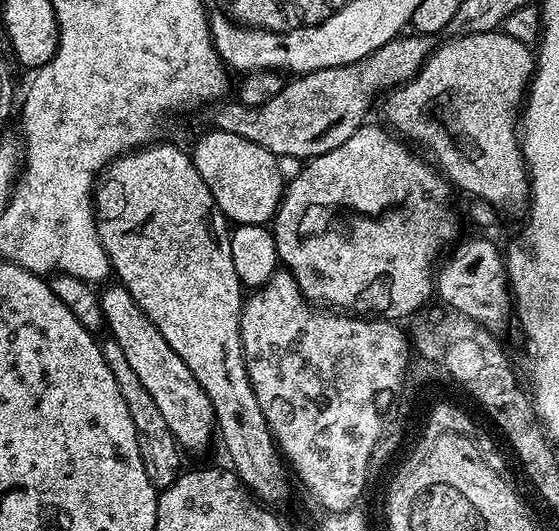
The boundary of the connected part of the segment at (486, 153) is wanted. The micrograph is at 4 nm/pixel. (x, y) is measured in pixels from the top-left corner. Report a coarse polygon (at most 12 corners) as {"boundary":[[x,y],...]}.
{"boundary":[[503,30],[433,47],[387,127],[496,210],[530,185],[536,70]]}

